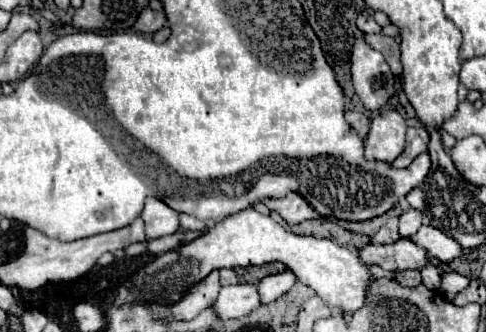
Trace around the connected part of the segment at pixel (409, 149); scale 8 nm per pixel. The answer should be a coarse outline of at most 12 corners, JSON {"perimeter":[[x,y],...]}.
{"perimeter":[[409,127],[403,153],[391,163],[409,167],[419,153],[427,151],[429,133]]}

